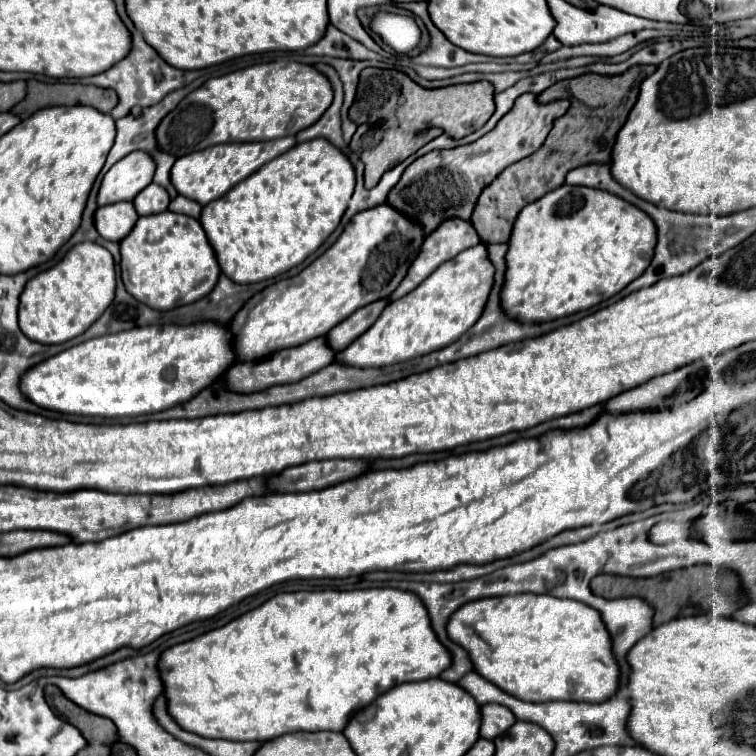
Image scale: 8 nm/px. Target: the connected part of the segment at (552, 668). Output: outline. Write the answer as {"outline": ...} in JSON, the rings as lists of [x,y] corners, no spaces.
{"outline":[[[504,595],[478,599],[462,605],[448,621],[448,635],[462,645],[484,679],[520,697],[522,701],[608,701],[620,685],[620,665],[612,657],[612,637],[604,629],[600,613],[574,599],[556,599],[552,595]]]}

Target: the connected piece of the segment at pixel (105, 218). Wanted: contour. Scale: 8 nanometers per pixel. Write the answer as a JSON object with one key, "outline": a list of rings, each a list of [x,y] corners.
{"outline":[[[130,201],[106,205],[102,209],[96,209],[94,213],[96,231],[106,241],[122,241],[130,233],[136,221],[138,221],[138,213]]]}

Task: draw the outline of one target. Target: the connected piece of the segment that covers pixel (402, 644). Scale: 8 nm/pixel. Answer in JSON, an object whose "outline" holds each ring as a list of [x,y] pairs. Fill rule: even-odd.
{"outline":[[[360,589],[360,591],[296,591],[296,593],[278,593],[268,599],[258,609],[230,621],[228,625],[208,631],[192,641],[174,645],[166,649],[160,657],[160,673],[166,687],[168,709],[170,715],[184,725],[186,731],[192,731],[202,737],[212,739],[232,739],[232,741],[268,741],[294,731],[342,731],[348,719],[360,711],[362,707],[376,701],[376,697],[384,695],[388,689],[408,683],[438,677],[444,669],[448,669],[448,649],[436,641],[436,633],[432,633],[432,625],[428,621],[428,611],[416,593],[408,593],[402,589]]]}

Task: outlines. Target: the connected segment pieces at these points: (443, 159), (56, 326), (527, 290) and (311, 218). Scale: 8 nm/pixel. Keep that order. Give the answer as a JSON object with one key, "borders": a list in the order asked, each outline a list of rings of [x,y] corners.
{"borders":[[[[534,93],[520,95],[514,101],[514,109],[500,119],[500,125],[478,141],[448,151],[430,151],[410,163],[396,189],[388,193],[386,203],[404,213],[410,221],[416,221],[424,229],[424,235],[430,235],[440,223],[454,217],[470,221],[482,189],[490,185],[508,165],[538,151],[552,129],[552,121],[562,117],[568,105],[568,101],[552,101],[542,105],[536,101]]],[[[84,241],[74,245],[64,259],[28,281],[20,295],[18,323],[22,333],[38,343],[56,345],[82,335],[112,303],[116,271],[112,255],[98,243]]],[[[562,185],[560,189],[540,197],[540,201],[526,205],[520,211],[520,217],[516,217],[512,237],[508,241],[500,305],[504,305],[504,313],[508,313],[512,321],[524,323],[554,321],[586,311],[620,293],[628,283],[640,277],[652,261],[654,245],[656,225],[644,211],[600,189]]],[[[312,139],[294,145],[288,153],[276,157],[276,161],[270,161],[264,165],[264,169],[252,173],[248,181],[240,181],[240,185],[230,189],[224,197],[204,205],[200,223],[216,253],[222,273],[236,283],[256,283],[288,271],[290,267],[302,263],[310,253],[314,253],[338,227],[352,193],[354,167],[348,157],[326,139]]]]}

